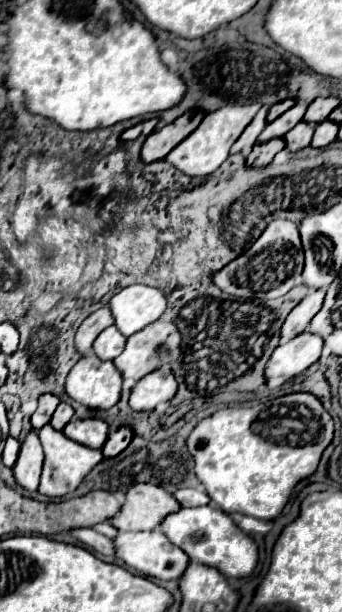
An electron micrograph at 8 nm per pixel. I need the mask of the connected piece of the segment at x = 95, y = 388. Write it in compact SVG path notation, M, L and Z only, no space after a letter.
M96 354L80 358L66 378L66 392L76 402L106 410L120 398L122 376L114 362L104 362Z

